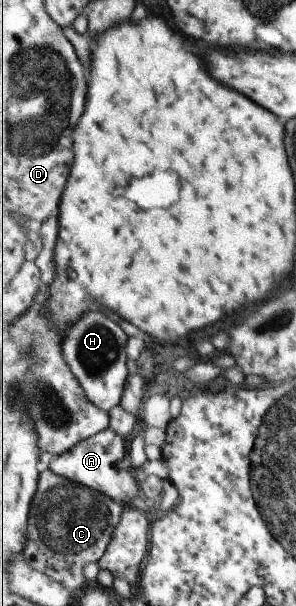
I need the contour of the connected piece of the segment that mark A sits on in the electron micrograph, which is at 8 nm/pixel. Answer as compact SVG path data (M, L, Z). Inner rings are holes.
M108 429L95 437L80 441L70 451L53 457L49 468L60 477L86 485L126 505L126 501L138 498L141 491L136 475L132 475L132 469L118 469L118 463L127 457L127 452L124 447L124 437Z

